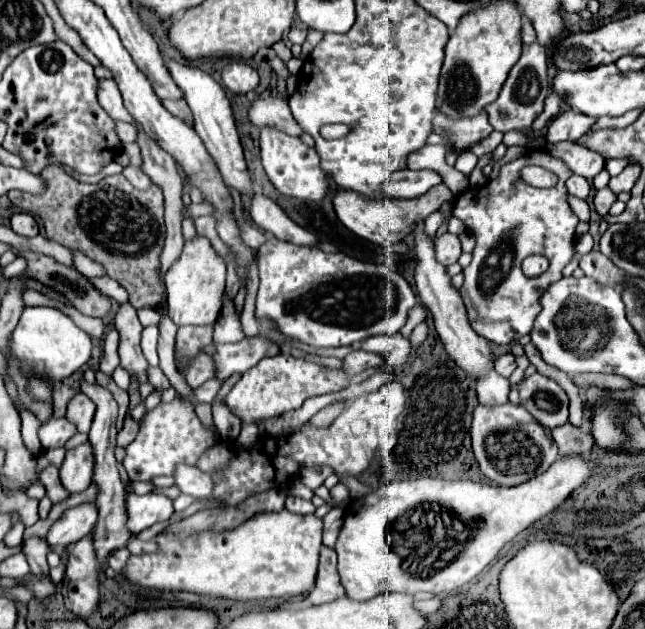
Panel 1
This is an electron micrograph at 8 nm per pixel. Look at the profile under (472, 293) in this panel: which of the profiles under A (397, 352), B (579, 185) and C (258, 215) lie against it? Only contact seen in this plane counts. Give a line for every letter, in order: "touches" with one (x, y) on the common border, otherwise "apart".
A: apart
B: touches (565, 184)
C: apart

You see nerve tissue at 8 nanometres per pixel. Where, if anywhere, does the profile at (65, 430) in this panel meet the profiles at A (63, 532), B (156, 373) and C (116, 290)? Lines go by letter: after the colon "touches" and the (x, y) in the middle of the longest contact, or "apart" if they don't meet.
A: apart
B: apart
C: apart

